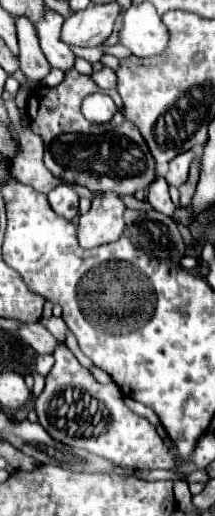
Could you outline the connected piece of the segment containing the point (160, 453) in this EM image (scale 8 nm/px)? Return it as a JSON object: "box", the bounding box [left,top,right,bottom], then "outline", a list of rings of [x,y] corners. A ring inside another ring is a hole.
{"box":[34,342,174,470],"outline":[[[64,342],[54,348],[56,364],[46,376],[46,388],[36,398],[34,410],[42,428],[58,442],[74,448],[88,450],[96,456],[110,460],[116,466],[132,470],[174,468],[174,454],[164,446],[156,428],[142,416],[134,414],[120,398],[116,384],[102,386],[92,374],[76,360]]]}

